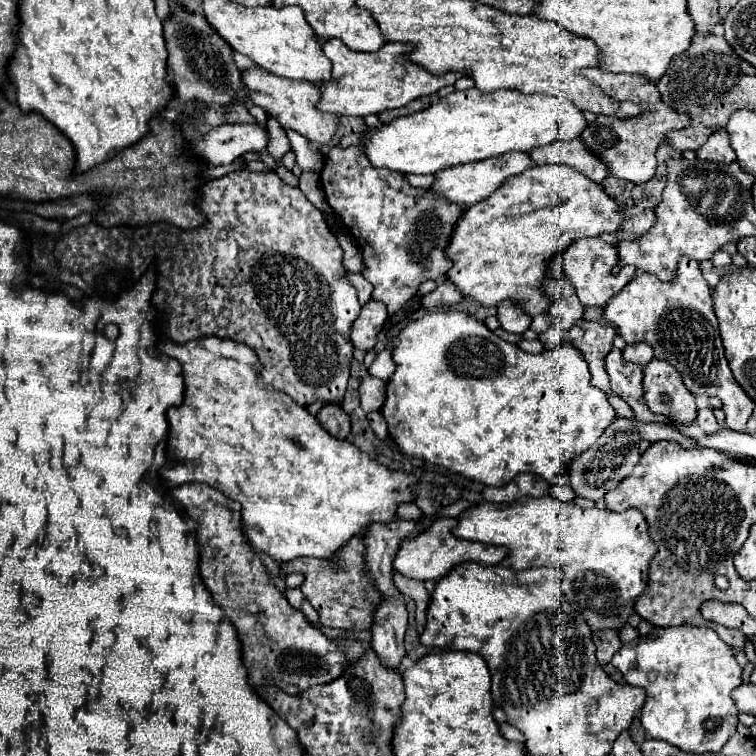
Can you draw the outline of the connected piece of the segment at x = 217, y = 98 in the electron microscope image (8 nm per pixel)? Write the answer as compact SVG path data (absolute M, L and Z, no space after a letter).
M175 9L173 15L163 21L165 43L169 51L169 69L173 71L175 93L181 101L199 101L203 105L227 105L241 91L241 71L233 63L233 51L227 43L209 27L203 15L191 15L183 9Z

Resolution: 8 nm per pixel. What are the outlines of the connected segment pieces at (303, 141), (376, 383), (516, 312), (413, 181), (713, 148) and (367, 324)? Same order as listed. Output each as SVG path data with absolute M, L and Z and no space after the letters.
M287 131L287 137L291 141L291 151L295 151L297 167L305 173L319 173L323 169L323 155L317 147L309 143L305 135L299 135L295 131Z
M367 375L361 381L359 393L361 393L361 409L365 413L377 411L385 401L385 383L381 379L375 379L375 377Z
M501 303L497 309L497 319L501 323L501 327L509 333L523 333L525 329L529 329L531 317L525 315L519 307L515 307L513 303Z
M407 173L405 179L407 179L407 183L409 183L411 187L429 189L429 185L431 185L431 181L433 181L433 175L411 175L411 173Z
M725 129L711 133L707 143L703 143L703 147L699 147L695 153L697 153L697 159L705 159L705 161L715 161L715 163L735 161L735 153L729 147L729 137Z
M369 299L361 307L361 313L351 327L353 347L363 349L363 351L371 351L375 341L377 341L377 333L383 327L383 319L387 319L387 309L383 307L383 303L375 301L375 299Z

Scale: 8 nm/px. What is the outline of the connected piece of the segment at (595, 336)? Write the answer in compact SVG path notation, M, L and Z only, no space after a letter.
M579 321L569 331L547 331L547 333L543 333L541 341L545 343L545 349L553 349L561 343L575 345L585 355L585 361L587 361L589 371L593 375L591 383L609 395L609 403L615 405L617 415L635 419L631 407L627 403L623 403L623 399L619 399L615 395L615 391L611 391L609 379L605 373L605 357L613 349L613 345L611 345L613 337L615 337L615 329L611 325Z

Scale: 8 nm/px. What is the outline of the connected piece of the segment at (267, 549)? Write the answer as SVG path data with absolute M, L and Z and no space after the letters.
M201 337L195 339L191 343L185 345L187 351L201 351L201 359L193 359L191 363L187 363L187 399L185 403L181 403L179 407L175 407L175 411L171 411L169 417L169 439L167 445L169 449L175 451L177 459L169 465L163 467L159 473L165 481L173 483L173 485L181 485L181 483L207 483L215 489L219 489L221 493L225 493L229 499L235 499L241 503L241 531L245 535L245 539L249 541L249 545L255 551L263 551L269 557L273 557L275 561L291 561L295 557L319 557L319 559L327 559L331 557L339 547L343 547L353 535L363 533L363 529L373 523L373 521L383 521L389 523L395 517L395 509L401 501L413 501L413 493L411 493L411 485L417 481L413 475L405 475L399 471L391 471L387 467L383 467L381 463L377 463L375 459L371 459L369 455L365 455L359 447L335 439L331 437L327 431L323 431L323 427L319 425L319 421L307 413L305 407L299 407L289 395L285 395L283 391L277 391L269 385L263 383L263 379L259 377L259 359L255 357L255 353L247 347L247 345L239 345L231 339L219 339L219 337Z

